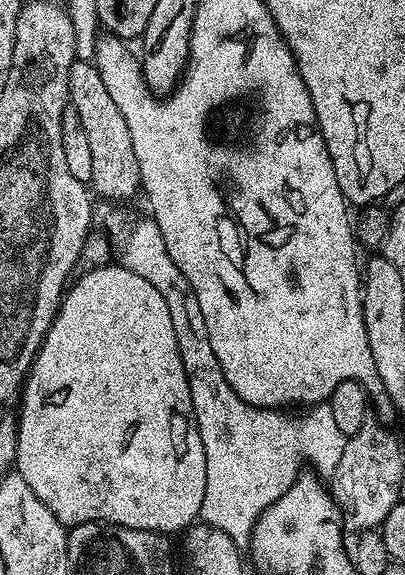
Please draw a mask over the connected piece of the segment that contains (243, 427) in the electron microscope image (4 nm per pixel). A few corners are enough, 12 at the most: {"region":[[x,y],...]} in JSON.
{"region":[[106,217],[117,264],[176,331],[204,443],[203,525],[237,547],[347,437],[328,403],[244,403],[154,218]]}

